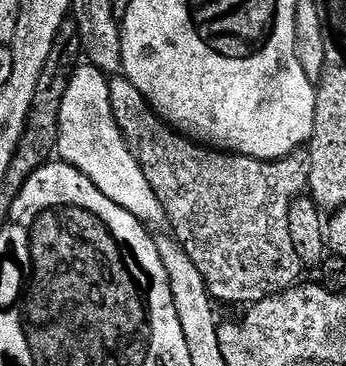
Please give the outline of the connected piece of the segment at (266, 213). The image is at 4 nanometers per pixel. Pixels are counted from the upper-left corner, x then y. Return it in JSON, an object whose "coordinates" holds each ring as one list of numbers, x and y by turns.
{"coordinates":[[110,79,109,89,115,122,127,146,135,154,147,182,151,182,151,190,155,190,163,206,166,221,170,225,173,223,172,235,191,262,195,262,195,270,199,270,205,280,210,297,225,304,252,306,263,298,271,298,294,287,302,279,303,265,299,254,295,254,295,242,291,242,287,214,293,201,309,186,306,153,298,150,278,160,256,160,250,156,214,150,170,128,154,112,145,96,135,90,130,80]]}

